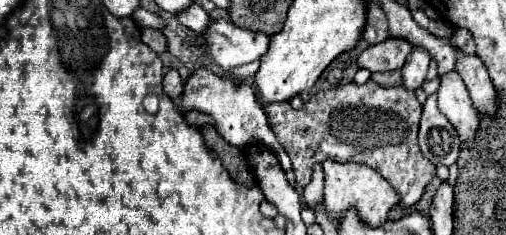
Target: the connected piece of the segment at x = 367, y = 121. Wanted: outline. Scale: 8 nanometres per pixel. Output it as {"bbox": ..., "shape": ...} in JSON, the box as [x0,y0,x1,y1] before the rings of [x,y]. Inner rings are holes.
{"bbox":[267,80,435,208],"shape":[[[373,80],[363,86],[349,82],[345,86],[317,92],[299,110],[293,110],[287,102],[269,104],[267,118],[271,130],[291,158],[299,186],[309,184],[311,168],[317,162],[327,158],[335,162],[357,162],[381,172],[401,194],[399,204],[409,208],[435,178],[435,164],[421,154],[417,144],[421,104],[417,102],[415,92],[403,86],[383,88]]]}

